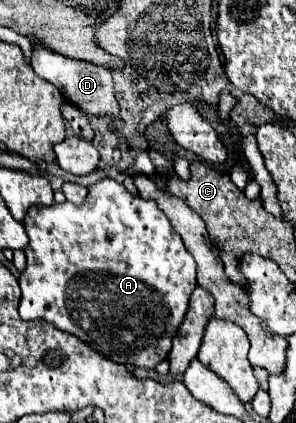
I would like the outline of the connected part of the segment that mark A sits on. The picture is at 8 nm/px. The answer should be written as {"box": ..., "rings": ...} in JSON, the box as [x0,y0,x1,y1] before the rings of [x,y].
{"box":[18,179,198,367],"rings":[[[102,179],[88,189],[82,205],[70,201],[48,207],[34,205],[22,223],[30,237],[24,249],[26,269],[18,279],[22,289],[18,311],[24,321],[42,319],[60,331],[76,335],[116,363],[156,367],[170,353],[172,337],[184,319],[190,293],[198,283],[194,259],[154,201],[128,193],[114,179]]]}

